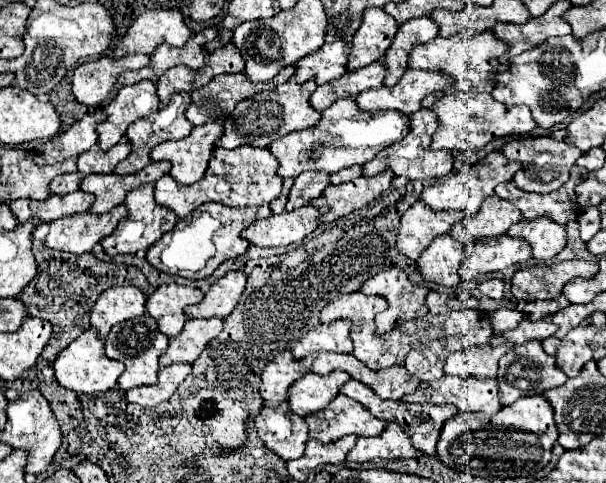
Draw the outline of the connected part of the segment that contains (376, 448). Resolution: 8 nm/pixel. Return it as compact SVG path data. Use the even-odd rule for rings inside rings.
M388 422L386 430L380 436L372 436L372 438L358 438L356 446L348 452L346 460L354 460L354 462L368 462L374 458L420 458L422 452L412 448L408 434L404 434L404 430L396 424L396 422Z

